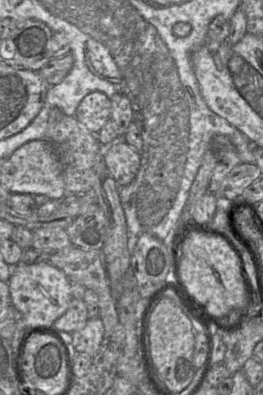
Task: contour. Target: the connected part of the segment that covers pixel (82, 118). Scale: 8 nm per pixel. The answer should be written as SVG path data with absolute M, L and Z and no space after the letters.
M100 91L87 94L78 105L74 116L86 130L99 132L111 116L110 97Z

